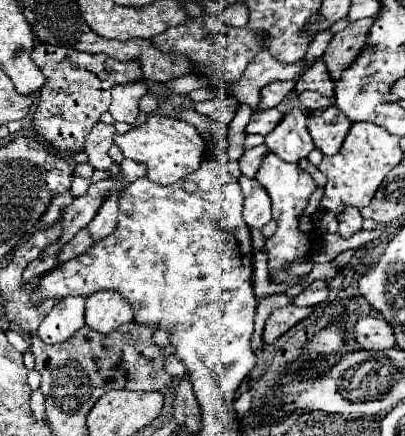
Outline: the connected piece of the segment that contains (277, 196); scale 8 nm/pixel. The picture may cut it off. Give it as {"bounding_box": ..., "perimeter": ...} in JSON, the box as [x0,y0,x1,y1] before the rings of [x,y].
{"bounding_box":[256,153,314,285],"perimeter":[[[268,153],[264,157],[264,163],[260,165],[256,179],[262,183],[262,187],[268,191],[270,199],[272,199],[272,217],[278,223],[276,235],[266,239],[264,251],[268,253],[268,269],[270,269],[270,281],[272,283],[286,283],[296,285],[300,283],[300,277],[276,277],[276,269],[282,269],[288,263],[294,263],[296,259],[308,255],[310,251],[310,237],[304,235],[302,231],[298,231],[298,221],[302,211],[308,205],[308,199],[314,191],[314,179],[308,171],[304,171],[298,163],[286,163],[280,157],[276,157],[274,153]]]}

